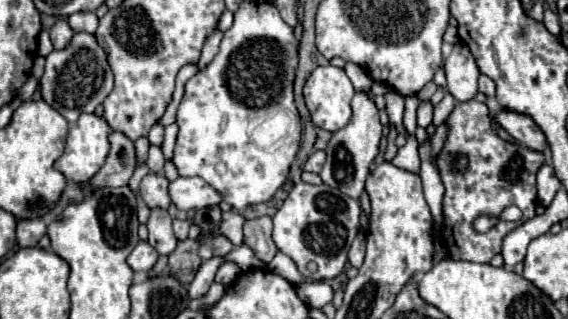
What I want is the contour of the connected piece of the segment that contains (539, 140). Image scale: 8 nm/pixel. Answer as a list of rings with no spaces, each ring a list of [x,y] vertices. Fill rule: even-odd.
[[[500,111],[496,115],[496,121],[520,143],[534,151],[546,151],[546,135],[542,135],[540,127],[526,115],[512,113],[512,111]]]

